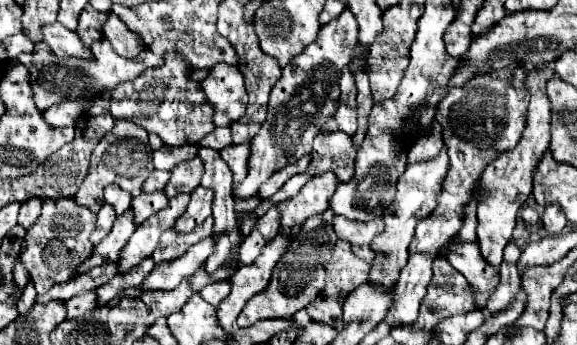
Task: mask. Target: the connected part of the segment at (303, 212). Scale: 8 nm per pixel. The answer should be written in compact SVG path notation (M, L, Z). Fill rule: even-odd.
M332 171L316 175L300 189L296 197L278 203L282 213L282 225L300 229L308 217L322 215L328 209L328 201L338 185L340 179Z

